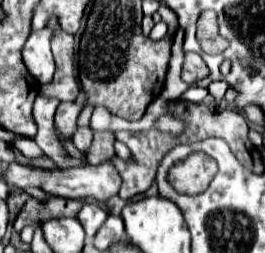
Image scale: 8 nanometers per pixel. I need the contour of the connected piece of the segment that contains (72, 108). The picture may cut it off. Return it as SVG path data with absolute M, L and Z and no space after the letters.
M70 101L70 103L60 103L58 111L56 111L56 127L62 135L72 137L76 131L76 119L80 115L80 111L84 109L86 103L78 103L78 101Z

